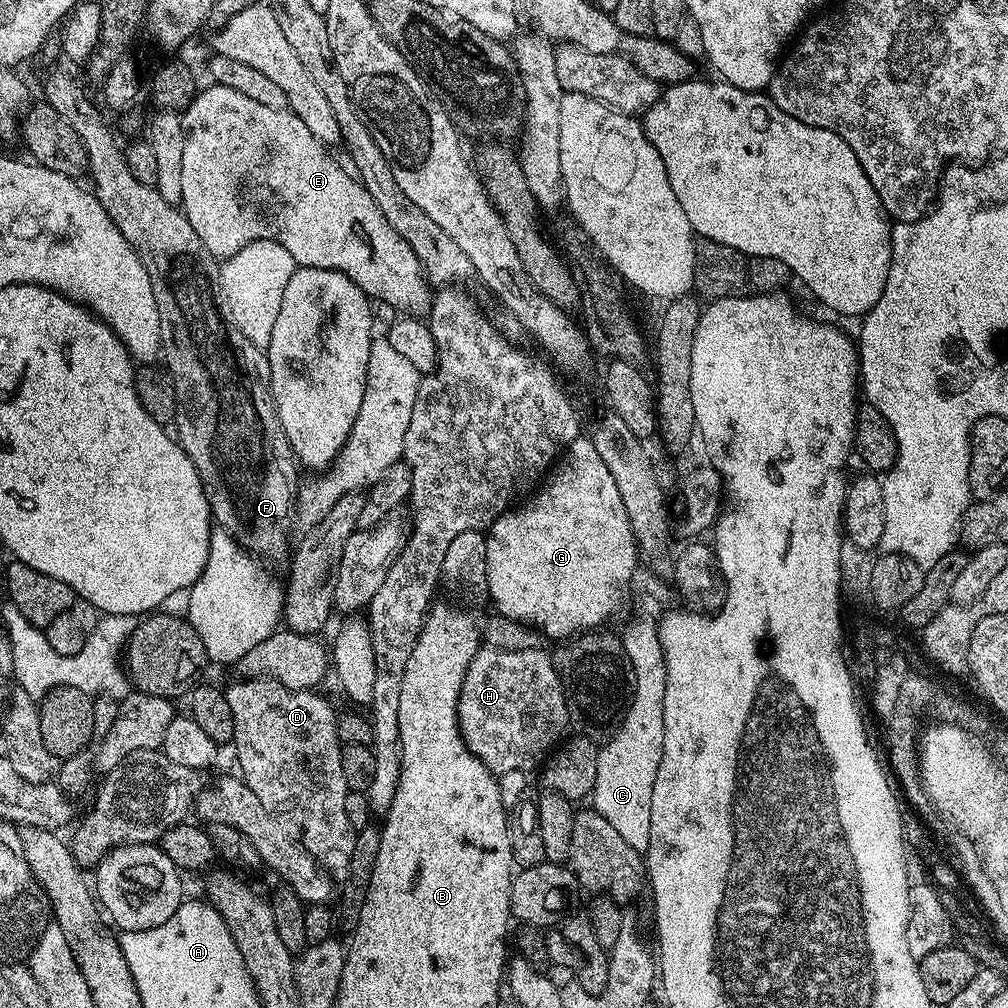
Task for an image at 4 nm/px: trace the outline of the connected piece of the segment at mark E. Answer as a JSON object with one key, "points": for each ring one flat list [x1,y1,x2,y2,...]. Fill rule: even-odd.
{"points":[[213,83,211,87,205,92,204,89,197,91,182,112,184,145,182,146,182,198,180,204,184,217,190,222,190,226,194,226,194,234,198,234,198,238,204,243,204,249,214,258,227,258,233,256,242,246,255,240,277,240,279,244,286,246,286,250,290,250,294,262,299,267,329,268,335,272,346,274,373,301,386,302,390,306,394,306,397,313,400,314,417,318,423,317,433,307,434,301,428,297,430,285,428,279,424,277,422,266,418,262,414,250,410,250,410,246,406,246,406,242,397,234,394,226,390,226,390,222,386,222,386,218,382,218,382,210,378,210,378,206,374,206,374,198,370,198,368,191,360,185,359,179,349,169,348,173,324,149,327,147,308,129,306,122,302,122,302,118,298,118,296,113,287,107,284,107,285,109,271,108,270,105,264,104,263,99,248,97,226,85]]}

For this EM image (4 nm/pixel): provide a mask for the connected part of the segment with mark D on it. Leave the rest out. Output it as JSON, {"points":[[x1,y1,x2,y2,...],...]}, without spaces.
{"points":[[251,677,240,678,237,684,227,685,226,695,230,702,230,714,234,718,234,734,232,740,236,744,236,760,240,763,239,775,244,783,250,786,250,790,254,790,254,794,258,794,258,802,262,802,262,806,266,806,266,810,270,810,270,814,276,817,281,824,287,826,294,833,300,845,308,851,321,868,329,874,342,874,346,871,350,864,350,854,353,853,356,832,350,826,350,818,346,818,346,794,349,786,344,780,342,774,342,758,340,757,340,749,342,747,340,739,336,737,336,712,331,708,322,697,319,691,309,690,306,688,287,688,282,686,282,682,271,680,268,677]]}

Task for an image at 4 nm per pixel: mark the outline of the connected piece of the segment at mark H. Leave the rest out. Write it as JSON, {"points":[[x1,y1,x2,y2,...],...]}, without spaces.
{"points":[[481,647,464,674,456,714,460,733,468,748,496,776,511,770,535,771,565,737,571,723,563,684,555,663,549,653,547,656,540,648,506,651]]}

